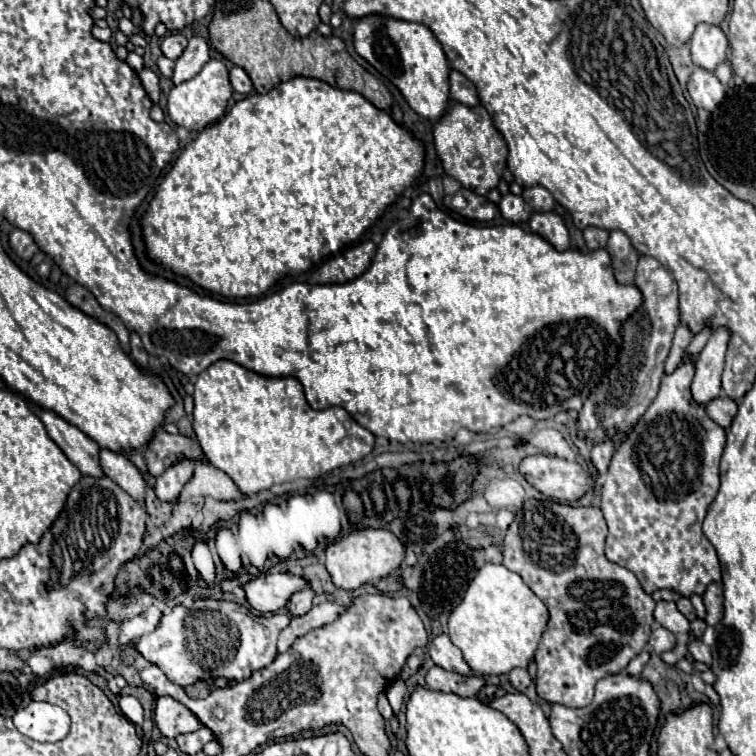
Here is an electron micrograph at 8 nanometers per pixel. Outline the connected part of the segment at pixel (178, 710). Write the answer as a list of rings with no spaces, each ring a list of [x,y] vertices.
[[[159,697],[155,705],[155,725],[159,727],[161,735],[175,739],[181,733],[191,733],[201,727],[201,721],[179,701],[171,697]]]

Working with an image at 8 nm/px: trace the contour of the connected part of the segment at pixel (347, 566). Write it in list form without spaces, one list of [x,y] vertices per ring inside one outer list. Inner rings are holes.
[[[353,529],[351,533],[337,537],[327,545],[325,551],[325,567],[329,575],[333,577],[333,583],[341,589],[357,589],[359,585],[365,583],[375,583],[381,577],[387,577],[391,571],[395,571],[403,557],[405,557],[405,547],[403,543],[387,529]]]

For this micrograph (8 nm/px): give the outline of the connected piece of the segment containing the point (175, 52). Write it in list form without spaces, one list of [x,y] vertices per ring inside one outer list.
[[[171,33],[161,43],[161,51],[169,59],[177,59],[183,53],[185,47],[187,47],[187,37],[181,35],[181,33]]]

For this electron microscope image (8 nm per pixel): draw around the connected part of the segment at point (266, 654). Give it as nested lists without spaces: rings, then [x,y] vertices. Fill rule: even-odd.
[[[203,597],[193,599],[191,607],[175,605],[171,611],[163,613],[159,625],[139,637],[133,647],[179,687],[189,687],[197,681],[211,683],[219,677],[227,679],[229,685],[237,685],[275,659],[277,637],[289,621],[291,617],[285,613],[255,615],[243,605]]]

